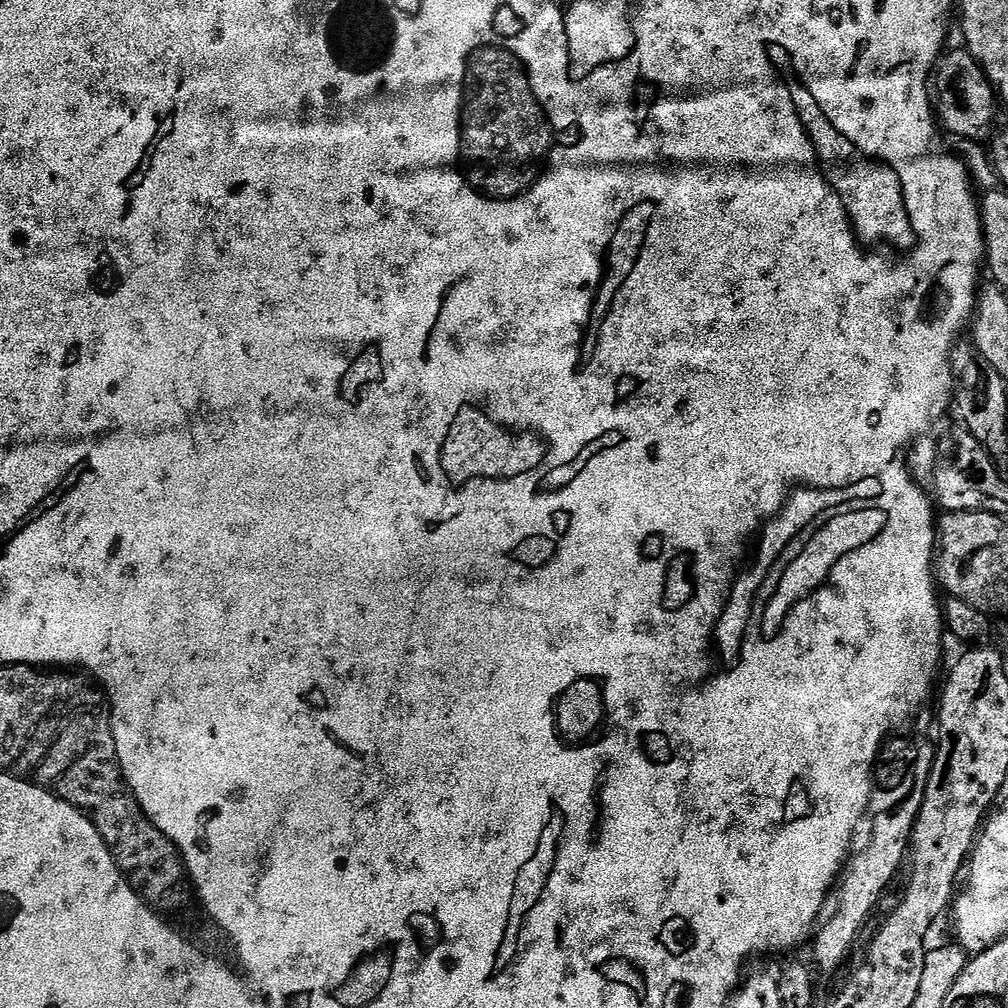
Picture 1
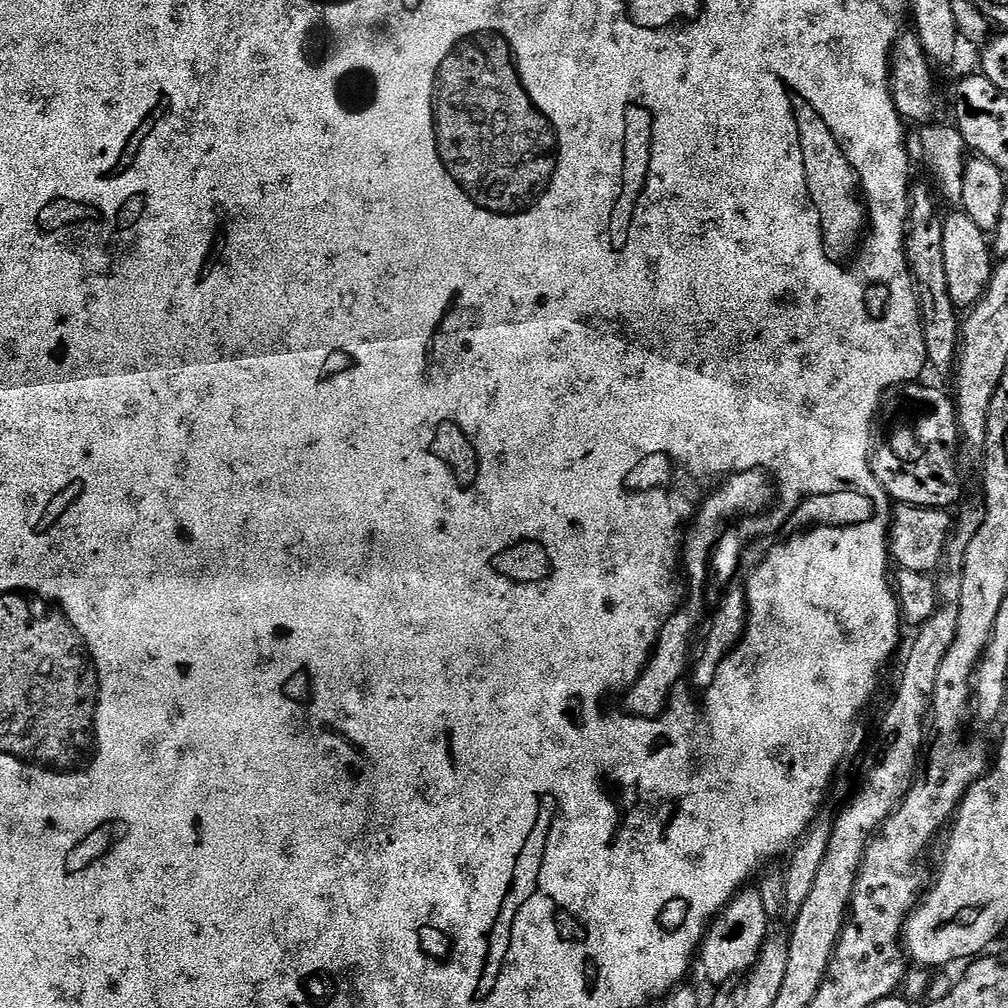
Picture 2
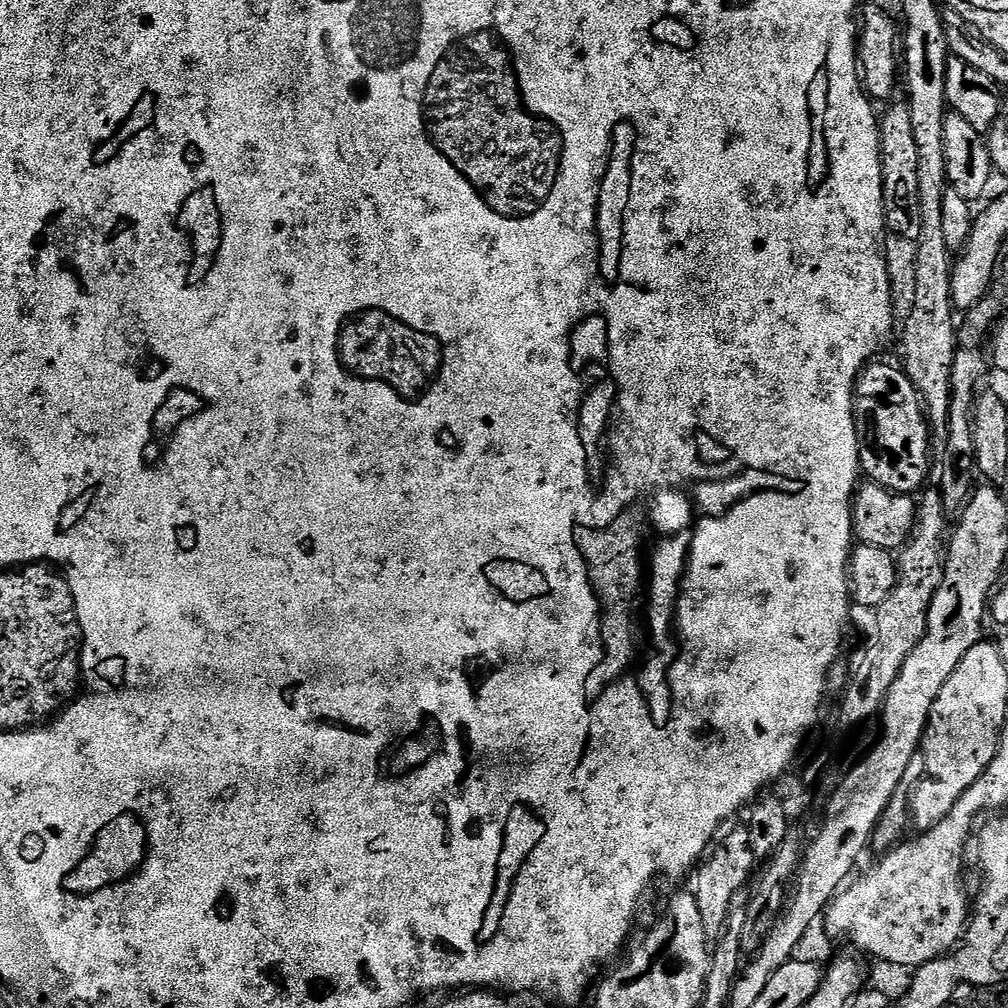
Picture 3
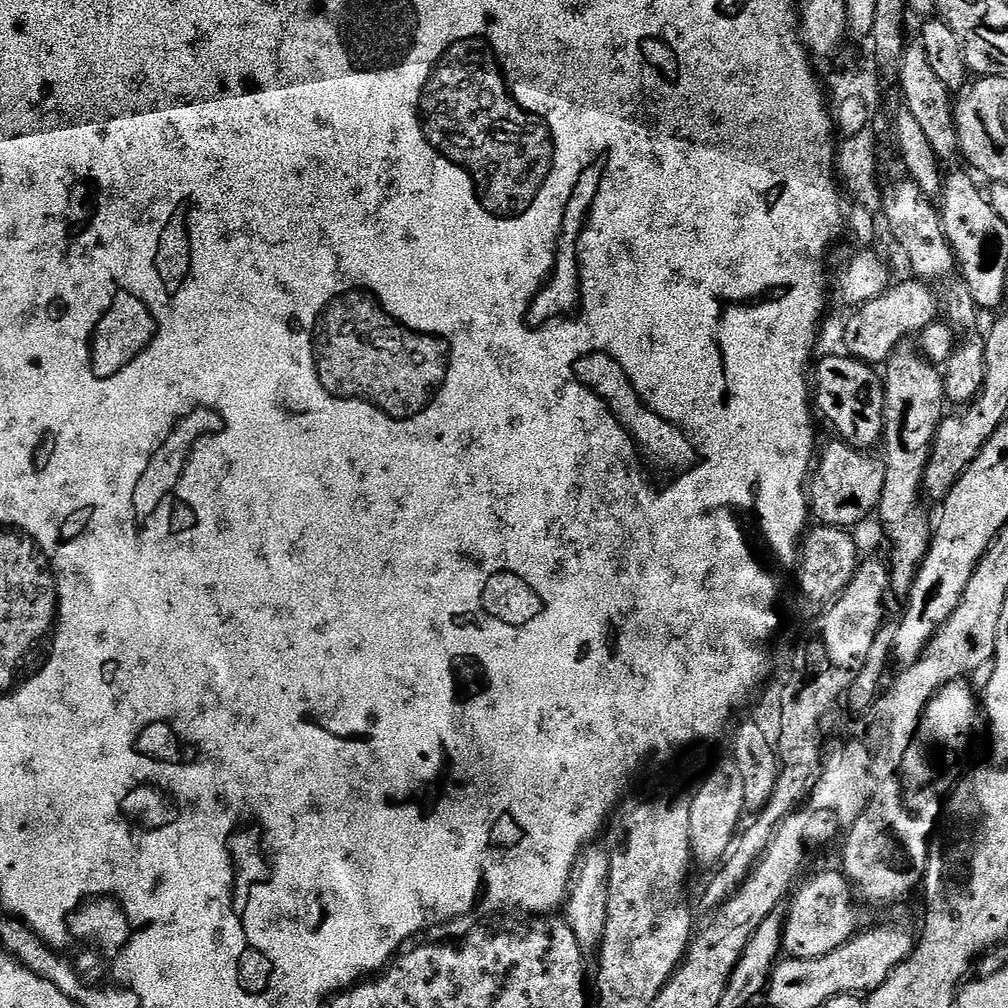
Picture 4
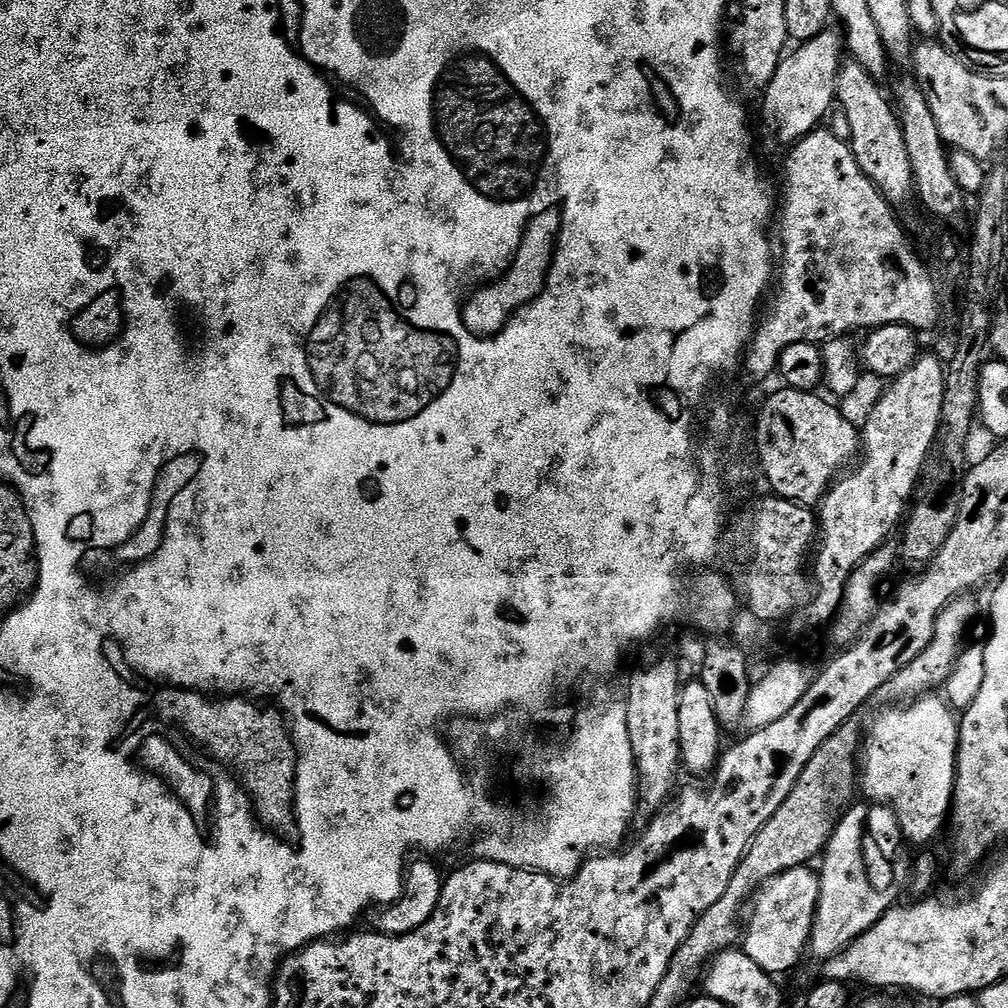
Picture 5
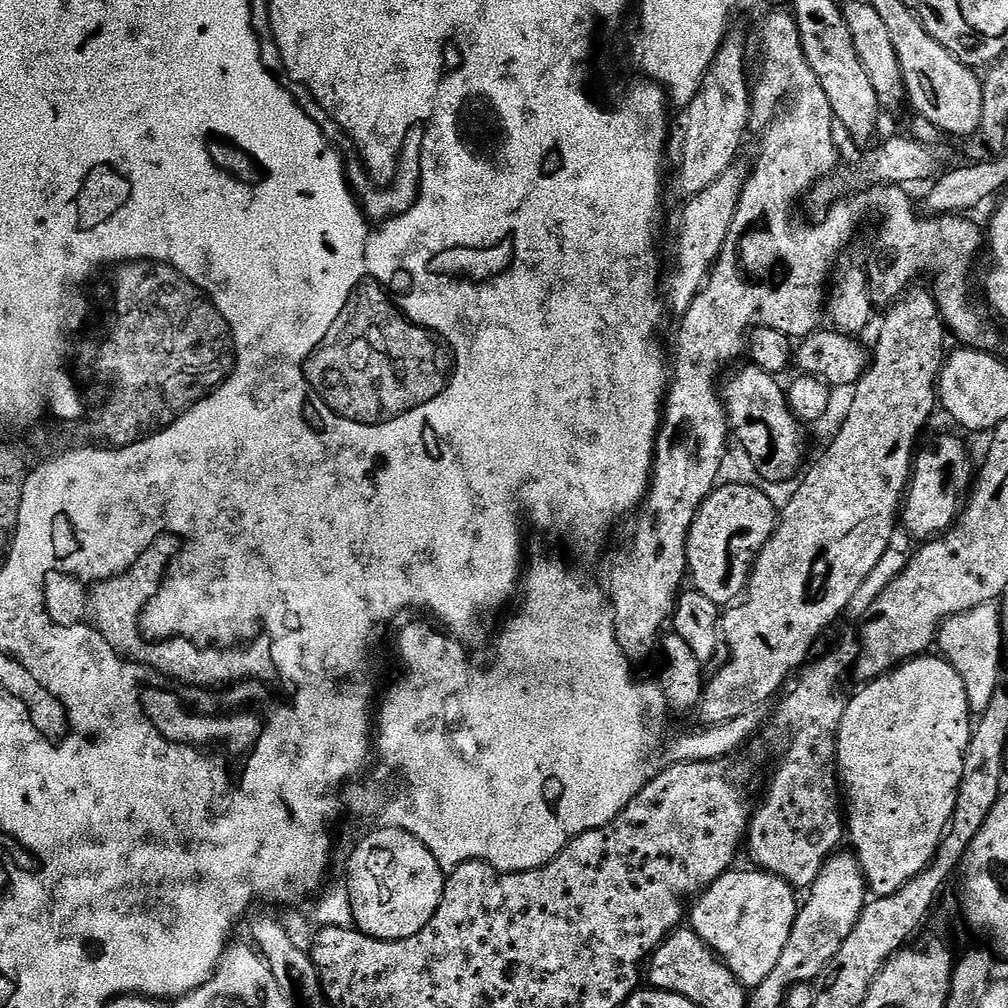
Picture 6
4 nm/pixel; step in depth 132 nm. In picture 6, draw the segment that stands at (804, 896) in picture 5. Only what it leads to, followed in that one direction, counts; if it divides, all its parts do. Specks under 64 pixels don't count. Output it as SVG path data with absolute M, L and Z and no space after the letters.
M729 870L719 876L705 892L700 893L696 904L690 908L690 928L697 932L731 970L740 983L748 990L758 987L778 966L778 958L782 958L782 950L786 950L786 942L790 942L792 927L796 921L798 900L797 889L781 878L768 872L751 870L752 872L736 872Z

